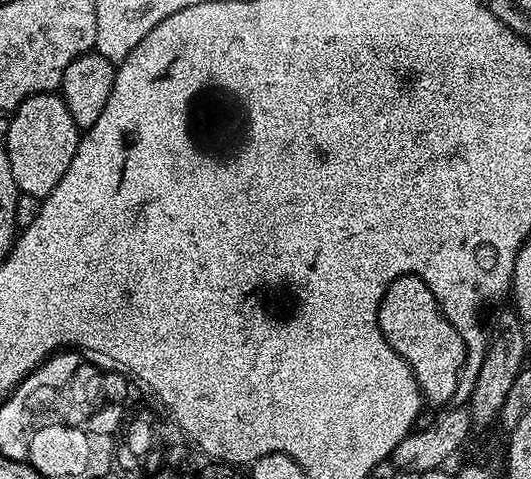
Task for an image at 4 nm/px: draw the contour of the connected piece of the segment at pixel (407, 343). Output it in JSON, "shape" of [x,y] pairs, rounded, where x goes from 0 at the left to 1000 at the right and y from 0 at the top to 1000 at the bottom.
{"shape":[[[787,574],[751,576],[721,616],[710,674],[734,731],[776,770],[778,791],[793,814],[795,831],[825,850],[847,843],[861,816],[868,770],[883,743],[872,704],[844,670],[834,674],[825,626],[802,591]]]}

